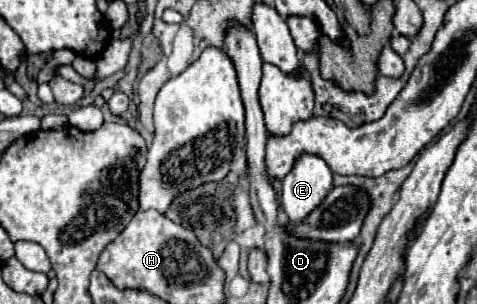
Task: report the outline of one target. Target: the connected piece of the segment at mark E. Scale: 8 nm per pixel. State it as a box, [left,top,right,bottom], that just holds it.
[281,154,333,224]

